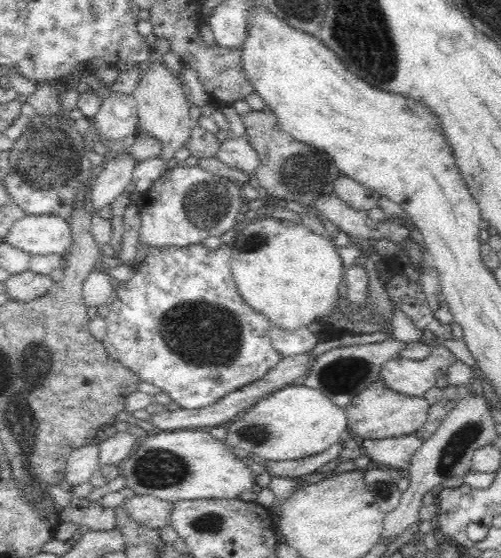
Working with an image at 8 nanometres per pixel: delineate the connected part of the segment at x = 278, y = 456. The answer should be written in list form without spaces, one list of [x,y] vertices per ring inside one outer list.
[[[302,382],[264,396],[228,423],[224,440],[228,447],[253,453],[267,462],[291,461],[323,453],[348,430],[344,408],[335,405],[322,391],[306,387]]]

